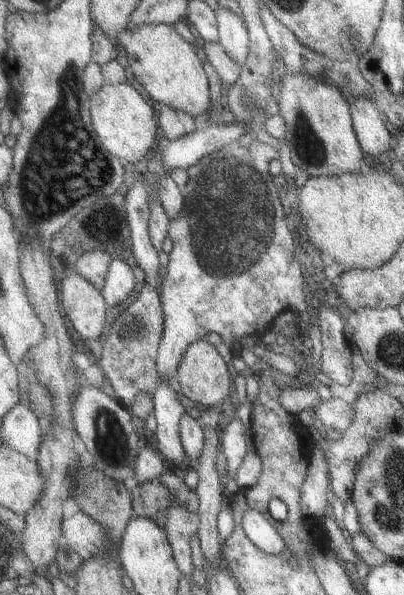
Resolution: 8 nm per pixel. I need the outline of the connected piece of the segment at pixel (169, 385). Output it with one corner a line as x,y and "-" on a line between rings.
158,376
158,387
155,388
152,399
152,413
157,420
154,432
160,455
166,460
167,465
177,467
186,457
180,441
178,422
187,408
183,407
179,399
175,377
169,380

